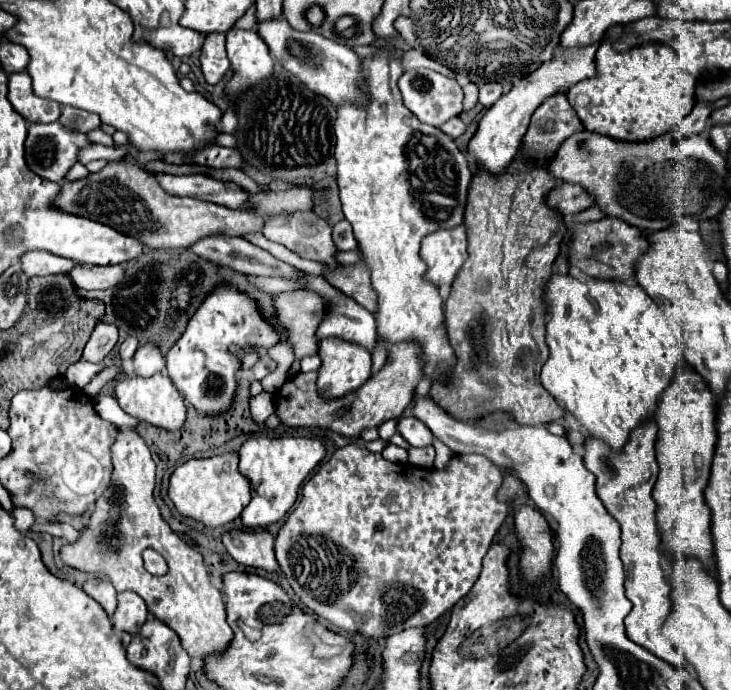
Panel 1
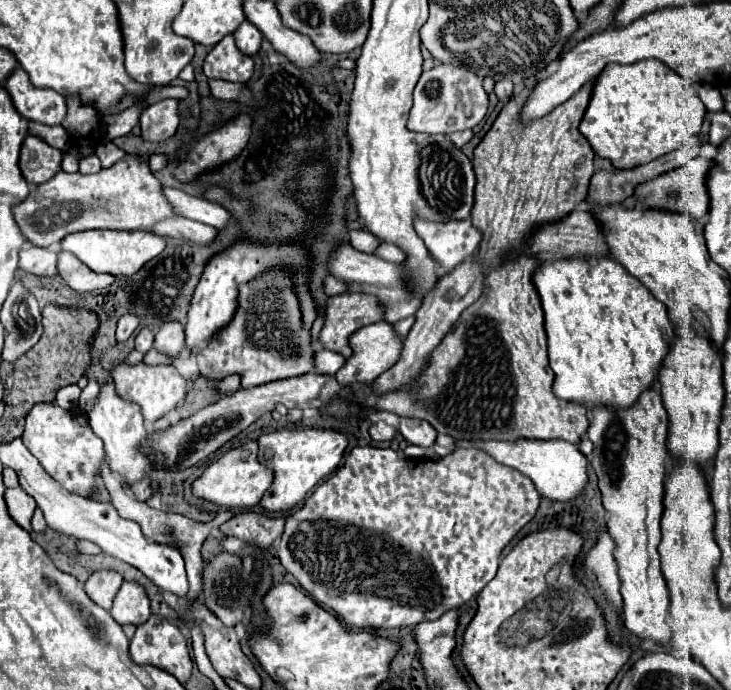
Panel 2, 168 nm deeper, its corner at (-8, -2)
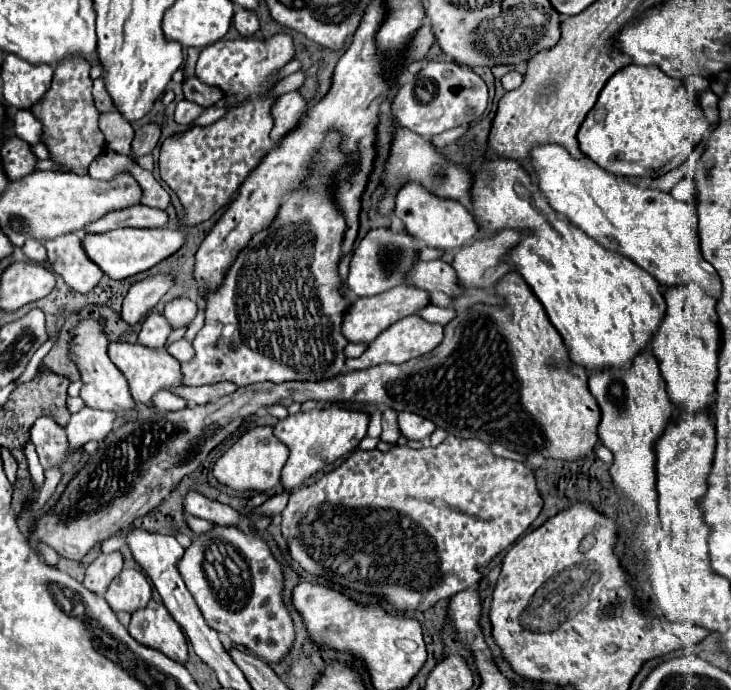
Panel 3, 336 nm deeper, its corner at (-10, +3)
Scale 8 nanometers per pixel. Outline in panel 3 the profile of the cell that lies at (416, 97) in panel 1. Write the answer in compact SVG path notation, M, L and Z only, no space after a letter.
M426 62L418 74L404 74L398 92L392 98L392 118L424 136L432 138L444 130L456 126L468 126L478 120L488 106L488 88L484 80L470 68L462 68L456 62Z

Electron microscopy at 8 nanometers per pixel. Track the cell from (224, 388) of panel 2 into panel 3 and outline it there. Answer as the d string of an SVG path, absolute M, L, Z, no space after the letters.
M220 382L220 384L212 384L212 386L200 386L200 388L176 388L176 394L180 394L188 404L208 404L214 402L226 394L232 394L238 386L230 384L230 382Z

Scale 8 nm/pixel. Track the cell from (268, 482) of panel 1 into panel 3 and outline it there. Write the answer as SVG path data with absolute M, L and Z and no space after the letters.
M340 406L322 408L318 412L298 412L280 420L274 426L274 436L290 450L288 462L282 468L280 478L282 486L286 490L304 486L314 474L322 472L328 464L356 450L360 440L366 436L366 428L368 428L368 414L346 410Z

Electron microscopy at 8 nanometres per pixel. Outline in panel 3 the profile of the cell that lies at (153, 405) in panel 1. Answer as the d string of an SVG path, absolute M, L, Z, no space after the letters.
M112 342L112 344L108 344L108 356L116 364L116 368L126 376L130 392L132 392L132 398L136 402L148 406L148 410L152 410L152 396L156 392L166 390L166 388L182 386L180 362L174 356L170 356L166 350L152 350L152 348L144 348L140 344Z

